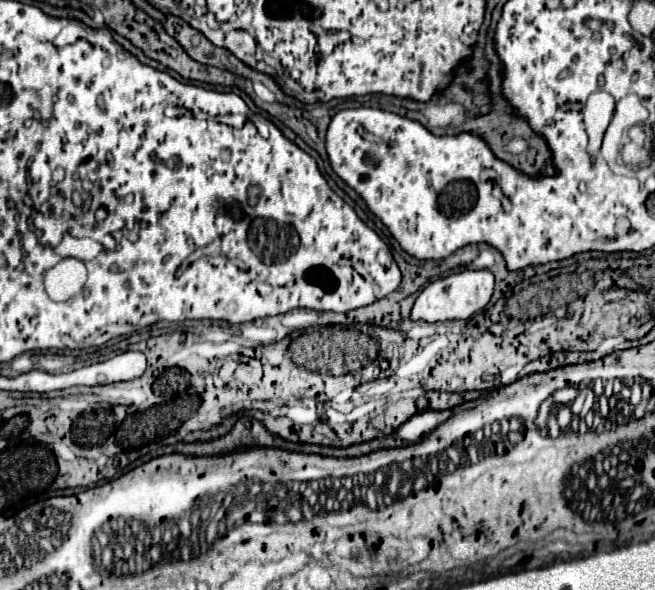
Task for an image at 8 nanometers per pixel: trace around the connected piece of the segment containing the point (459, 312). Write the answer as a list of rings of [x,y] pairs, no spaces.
[[[463,270],[463,272],[455,272],[455,274],[449,274],[449,276],[431,282],[431,284],[427,285],[427,288],[421,291],[412,307],[410,318],[412,320],[427,320],[428,323],[457,319],[467,320],[489,304],[491,294],[493,294],[493,274],[489,270]]]

